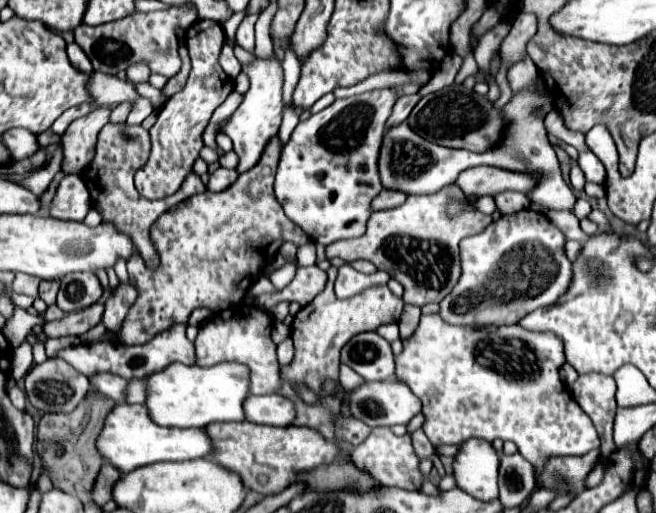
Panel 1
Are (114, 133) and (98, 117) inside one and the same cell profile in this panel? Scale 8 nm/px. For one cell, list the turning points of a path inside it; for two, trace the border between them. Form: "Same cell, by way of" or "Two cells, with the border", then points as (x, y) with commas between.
Two cells, with the border (81, 174), (95, 159), (95, 147), (97, 144), (97, 137), (101, 130), (104, 127), (106, 127), (106, 125), (110, 122)

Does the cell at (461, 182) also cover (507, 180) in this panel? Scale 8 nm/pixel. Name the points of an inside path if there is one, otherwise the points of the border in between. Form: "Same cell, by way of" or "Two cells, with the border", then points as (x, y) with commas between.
Same cell, by way of (485, 177)

